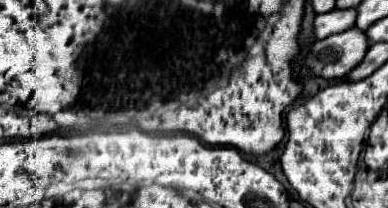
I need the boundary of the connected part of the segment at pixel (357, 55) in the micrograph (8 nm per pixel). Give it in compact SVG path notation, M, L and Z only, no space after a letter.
M351 28L315 42L305 60L305 66L313 74L327 80L343 78L363 60L367 48L367 34Z

